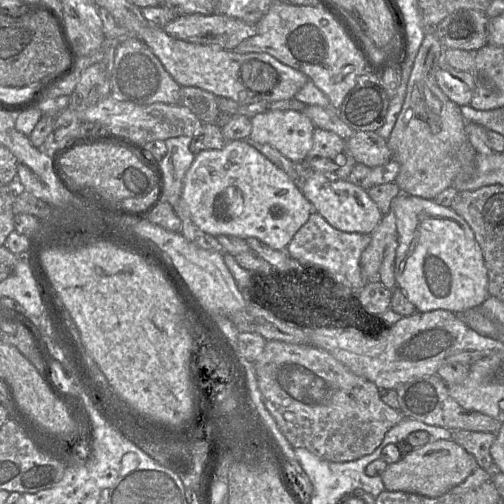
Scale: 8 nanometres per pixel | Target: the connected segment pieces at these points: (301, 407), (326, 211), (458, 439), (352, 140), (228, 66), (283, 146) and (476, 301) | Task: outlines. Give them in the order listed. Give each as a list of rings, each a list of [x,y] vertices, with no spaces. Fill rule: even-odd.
[[[267,341],[254,365],[264,406],[279,430],[293,447],[305,448],[324,460],[348,462],[373,453],[385,434],[405,418],[400,409],[391,408],[380,399],[375,383],[353,373],[329,352],[314,345]]]
[[[314,171],[301,188],[304,196],[334,228],[343,232],[371,234],[380,223],[383,215],[377,204],[370,198],[367,190],[347,179],[329,178],[329,176],[323,172]]]
[[[452,430],[451,440],[472,454],[478,467],[495,473],[495,465],[490,454],[490,448],[496,440],[496,434],[490,432],[474,432],[469,430]]]
[[[355,132],[346,140],[346,145],[356,163],[370,168],[383,165],[393,158],[387,140],[377,132]]]
[[[147,22],[141,27],[140,37],[137,38],[148,46],[181,87],[201,88],[216,97],[226,97],[239,104],[292,99],[309,80],[304,73],[267,53],[236,53],[220,47],[179,40],[168,35],[163,27]]]
[[[272,110],[251,118],[249,139],[269,144],[292,162],[305,160],[313,146],[315,126],[297,110]]]
[[[402,192],[399,196],[393,199],[393,210],[396,216],[398,233],[398,248],[395,257],[395,279],[408,300],[416,307],[416,312],[428,312],[441,309],[448,310],[453,313],[461,313],[468,309],[480,306],[489,297],[487,289],[487,269],[485,267],[482,250],[475,240],[474,233],[468,223],[450,207],[438,205],[434,200],[429,200]]]

